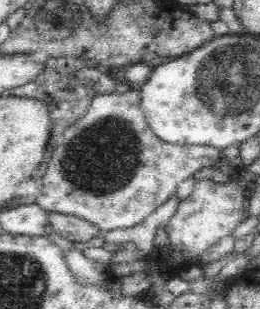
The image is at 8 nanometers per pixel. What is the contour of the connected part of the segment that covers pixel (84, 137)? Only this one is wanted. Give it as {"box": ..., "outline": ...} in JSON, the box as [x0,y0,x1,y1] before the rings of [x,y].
{"box":[36,86,223,231],"outline":[[[131,86],[124,93],[99,94],[92,99],[88,111],[63,133],[60,145],[53,150],[52,161],[42,180],[41,194],[36,199],[39,207],[46,212],[59,212],[87,220],[100,231],[133,227],[175,195],[178,184],[193,177],[203,167],[211,168],[223,159],[223,154],[213,147],[161,142],[144,119],[141,94],[139,87]]]}

